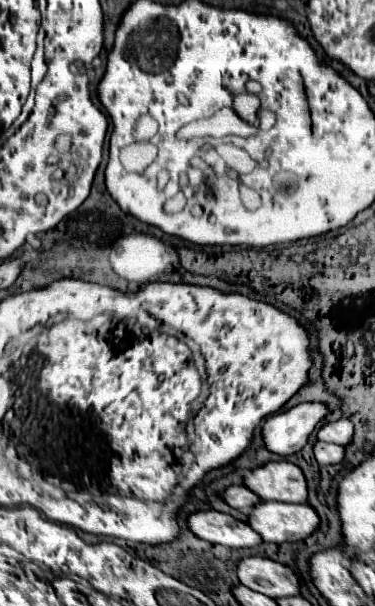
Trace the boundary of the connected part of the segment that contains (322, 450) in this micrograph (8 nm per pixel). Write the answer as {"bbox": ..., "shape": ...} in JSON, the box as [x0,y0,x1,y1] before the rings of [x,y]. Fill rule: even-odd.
{"bbox":[313,441,345,465],"shape":[[[319,441],[313,447],[313,453],[315,453],[315,459],[321,465],[335,465],[335,463],[341,463],[345,459],[345,447],[335,445],[335,443],[323,443],[323,441]]]}

